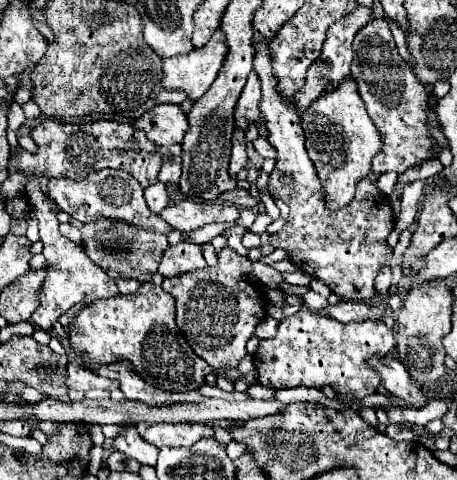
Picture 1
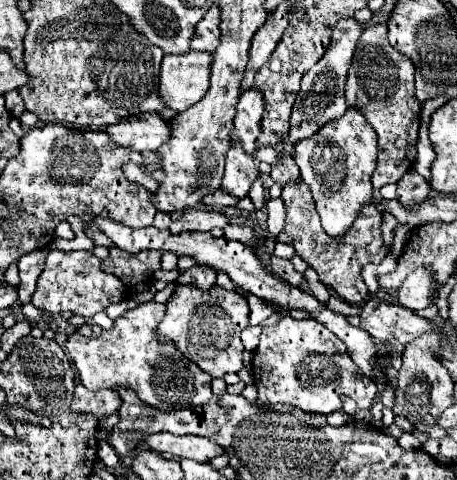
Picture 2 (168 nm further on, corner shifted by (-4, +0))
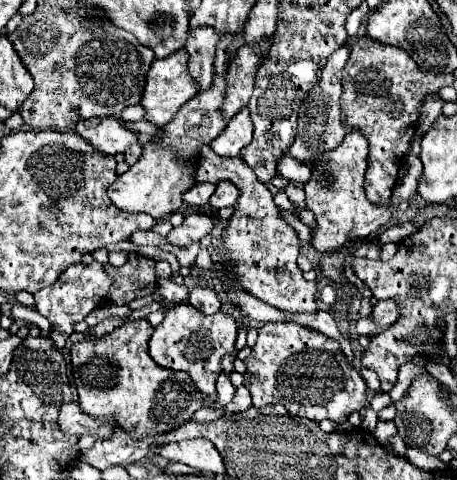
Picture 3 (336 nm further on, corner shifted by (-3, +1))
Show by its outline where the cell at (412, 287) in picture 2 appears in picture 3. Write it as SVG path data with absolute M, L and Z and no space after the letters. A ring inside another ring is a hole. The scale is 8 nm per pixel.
M392 299L376 301L370 317L364 317L356 323L356 331L358 331L358 335L374 337L374 335L382 333L384 329L388 329L396 321L396 317L398 317L398 305Z

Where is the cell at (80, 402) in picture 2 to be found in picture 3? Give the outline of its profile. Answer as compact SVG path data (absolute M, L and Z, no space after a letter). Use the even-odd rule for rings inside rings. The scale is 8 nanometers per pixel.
M72 401L72 403L66 403L62 409L60 409L60 415L58 415L58 427L60 431L64 431L66 435L74 435L74 437L82 437L82 435L92 435L100 441L104 439L110 439L110 431L104 429L96 419L92 419L90 415L84 415L78 407L78 401Z

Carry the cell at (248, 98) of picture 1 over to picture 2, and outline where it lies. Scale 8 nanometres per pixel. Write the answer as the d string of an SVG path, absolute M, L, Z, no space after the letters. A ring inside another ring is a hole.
M249 88L241 94L237 104L237 114L233 122L233 132L229 134L231 144L243 144L245 152L251 154L255 150L255 142L261 130L261 116L265 112L265 100L257 88Z

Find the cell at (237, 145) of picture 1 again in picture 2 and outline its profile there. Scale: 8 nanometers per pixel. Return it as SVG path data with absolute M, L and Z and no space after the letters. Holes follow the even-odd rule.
M233 144L231 150L227 152L227 164L225 164L225 176L221 182L221 190L237 196L237 198L245 198L249 194L251 184L255 182L259 174L259 166L257 160L253 156L249 156L241 144Z

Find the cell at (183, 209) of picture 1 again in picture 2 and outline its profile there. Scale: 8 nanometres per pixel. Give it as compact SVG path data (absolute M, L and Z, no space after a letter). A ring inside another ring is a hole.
M189 210L179 220L173 220L169 230L173 234L183 230L201 230L209 232L213 228L225 228L229 224L229 218L225 214L219 214L215 210Z

